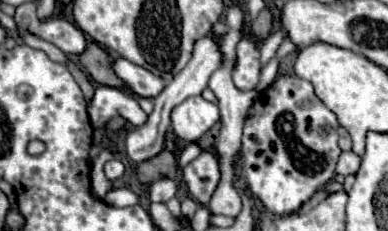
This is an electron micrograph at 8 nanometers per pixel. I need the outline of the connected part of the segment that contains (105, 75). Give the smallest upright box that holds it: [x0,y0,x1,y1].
[79,43,125,89]

